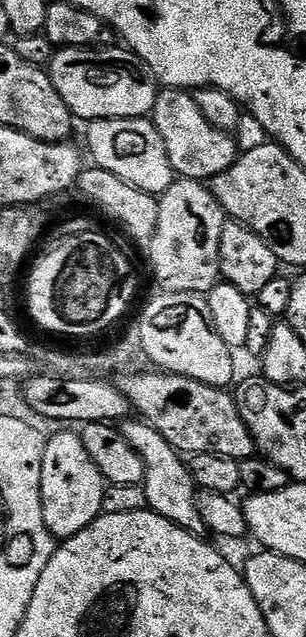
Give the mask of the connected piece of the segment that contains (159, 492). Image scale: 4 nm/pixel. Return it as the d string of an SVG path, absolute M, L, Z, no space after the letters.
M126 419L120 425L120 429L127 438L127 442L131 442L131 446L135 446L135 450L145 463L143 487L148 507L152 511L158 512L163 518L167 518L175 526L187 530L193 536L208 537L210 535L209 527L203 522L203 518L199 518L199 506L197 505L199 489L197 483L193 481L192 474L189 473L189 465L183 459L182 453L176 452L171 446L171 442L167 442L167 438L163 438L163 434L159 434L159 430L152 428L144 419Z

